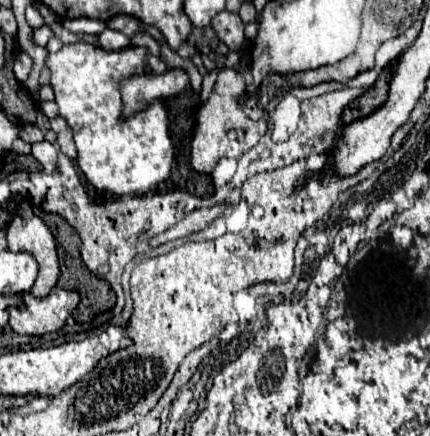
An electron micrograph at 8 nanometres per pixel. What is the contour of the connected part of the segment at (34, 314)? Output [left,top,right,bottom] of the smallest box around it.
[10,288,78,336]

